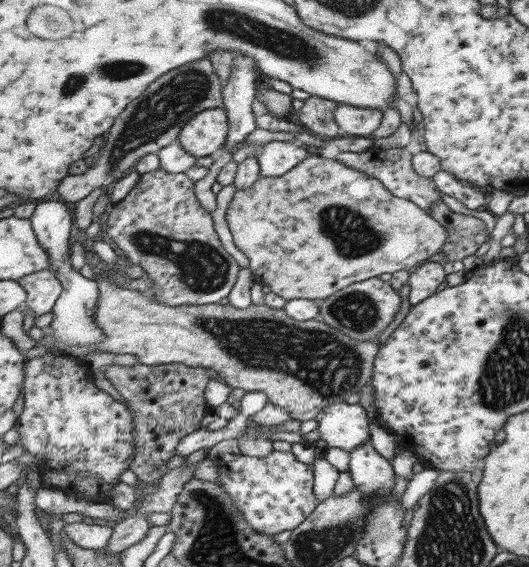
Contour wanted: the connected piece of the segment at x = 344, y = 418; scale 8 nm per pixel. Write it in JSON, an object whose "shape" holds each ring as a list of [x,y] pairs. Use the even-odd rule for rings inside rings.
{"shape":[[[337,401],[331,403],[318,417],[320,437],[328,447],[341,447],[355,451],[370,441],[370,419],[362,405]]]}

